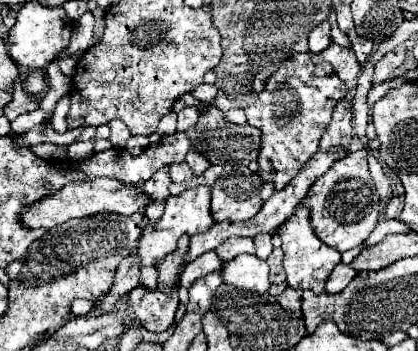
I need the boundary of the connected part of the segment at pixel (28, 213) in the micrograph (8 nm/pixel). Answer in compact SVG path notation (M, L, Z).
M97 178L93 182L71 182L53 196L45 196L39 200L39 204L31 204L29 208L23 208L23 224L27 228L53 228L71 219L85 218L91 214L101 214L101 212L113 212L113 214L135 214L135 212L145 212L147 204L151 198L141 192L139 186L127 188L125 184L119 184L119 180L111 178Z

